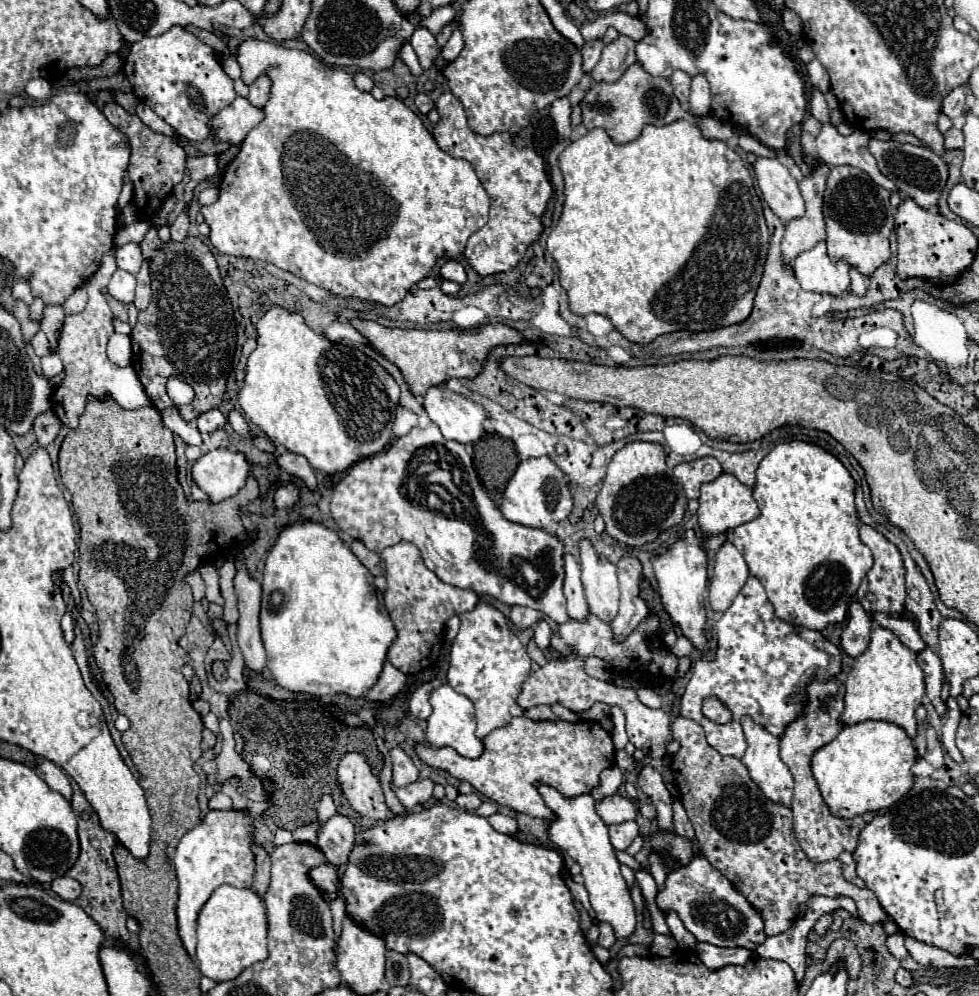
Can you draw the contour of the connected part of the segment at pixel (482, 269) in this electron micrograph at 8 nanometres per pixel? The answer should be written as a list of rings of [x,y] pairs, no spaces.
[[[449,91],[439,97],[437,111],[439,123],[433,129],[437,145],[451,157],[467,159],[491,197],[489,221],[481,231],[469,237],[463,257],[481,277],[507,273],[517,267],[527,247],[543,233],[541,215],[553,193],[553,187],[545,173],[545,163],[519,135],[493,133],[489,137],[483,137],[473,133],[467,125],[461,101]]]

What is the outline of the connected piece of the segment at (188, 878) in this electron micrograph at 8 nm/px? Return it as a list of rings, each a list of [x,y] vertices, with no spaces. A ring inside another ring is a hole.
[[[227,809],[227,811],[209,811],[201,823],[191,829],[177,845],[173,863],[179,881],[179,901],[177,901],[177,921],[181,941],[191,957],[195,957],[197,945],[197,917],[211,893],[219,885],[239,885],[253,887],[255,873],[255,855],[251,851],[255,839],[255,819],[247,809]]]

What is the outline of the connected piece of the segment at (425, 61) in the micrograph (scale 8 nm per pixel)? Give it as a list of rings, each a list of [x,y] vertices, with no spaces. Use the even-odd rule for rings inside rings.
[[[417,29],[415,33],[413,33],[413,49],[415,49],[415,53],[417,53],[417,57],[419,57],[419,63],[421,63],[421,67],[427,71],[427,69],[431,69],[431,65],[433,65],[433,61],[435,61],[435,57],[439,55],[439,49],[437,49],[437,43],[435,43],[435,37],[427,31],[427,29]]]

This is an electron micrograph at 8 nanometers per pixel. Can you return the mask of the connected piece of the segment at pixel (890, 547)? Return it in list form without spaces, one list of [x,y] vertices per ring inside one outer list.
[[[861,525],[859,533],[861,533],[861,541],[871,549],[875,563],[869,569],[869,573],[865,575],[865,579],[857,591],[857,601],[865,607],[865,611],[881,611],[881,613],[887,613],[891,617],[897,617],[903,611],[903,601],[907,595],[905,593],[905,569],[903,569],[901,553],[893,543],[889,543],[881,533],[877,533],[869,525]]]

